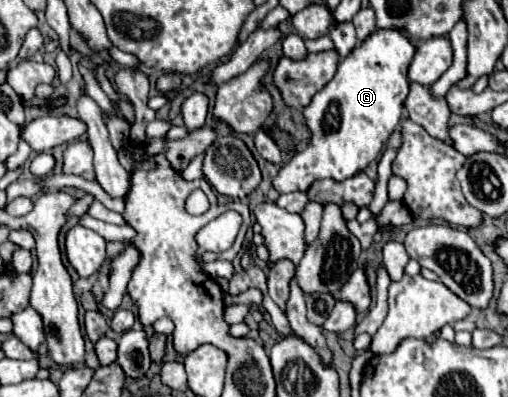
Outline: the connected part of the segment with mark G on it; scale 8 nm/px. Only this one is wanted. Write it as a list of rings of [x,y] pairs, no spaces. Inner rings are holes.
[[[377,30],[363,40],[339,64],[331,82],[303,108],[305,124],[311,132],[307,150],[295,154],[281,166],[273,178],[273,188],[279,194],[295,190],[307,192],[317,180],[331,178],[343,182],[365,170],[379,156],[401,120],[403,102],[409,92],[407,68],[413,54],[415,46],[399,30]]]

